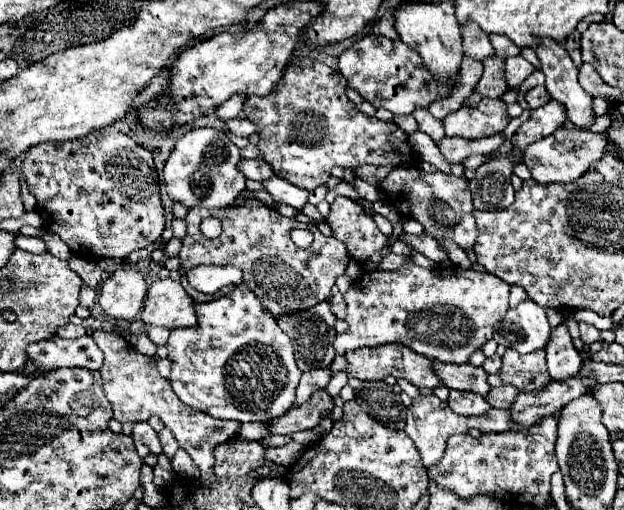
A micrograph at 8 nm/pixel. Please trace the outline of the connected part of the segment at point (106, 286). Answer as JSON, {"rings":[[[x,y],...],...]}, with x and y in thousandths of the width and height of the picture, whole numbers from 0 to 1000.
{"rings":[[[189,525],[160,557],[157,592],[163,608],[189,627],[215,627],[237,573],[237,557],[221,529]]]}

